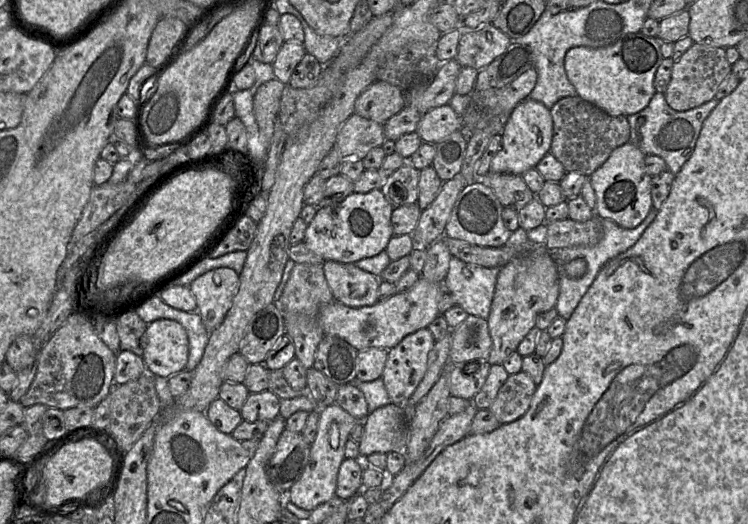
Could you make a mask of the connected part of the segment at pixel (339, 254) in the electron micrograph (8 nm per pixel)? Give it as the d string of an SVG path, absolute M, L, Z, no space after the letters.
M373 189L367 193L353 192L336 207L318 207L315 217L306 228L303 242L324 261L355 263L373 257L385 250L394 236L392 210L391 203L381 189Z

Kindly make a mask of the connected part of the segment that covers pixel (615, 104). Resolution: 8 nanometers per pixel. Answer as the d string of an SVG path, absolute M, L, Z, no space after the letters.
M637 32L604 47L573 47L567 51L564 65L579 97L611 116L629 116L644 109L656 93L655 73L663 58L657 37Z

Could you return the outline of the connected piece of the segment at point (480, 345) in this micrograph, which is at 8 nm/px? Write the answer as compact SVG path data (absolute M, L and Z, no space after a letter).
M468 314L462 323L452 328L451 336L449 363L456 365L476 358L487 361L492 340L486 319Z

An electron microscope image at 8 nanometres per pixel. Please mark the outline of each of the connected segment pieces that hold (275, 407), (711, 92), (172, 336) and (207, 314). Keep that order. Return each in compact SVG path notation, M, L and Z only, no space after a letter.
M269 390L250 393L240 414L247 422L271 422L279 416L280 401L281 399Z
M694 42L674 62L670 82L664 92L666 102L676 111L698 107L715 97L720 84L730 73L732 65L727 60L725 48Z
M158 319L147 324L140 345L147 371L153 375L167 379L186 368L189 341L179 322Z
M218 267L197 277L189 289L206 330L211 333L223 321L238 292L239 275L229 267Z

